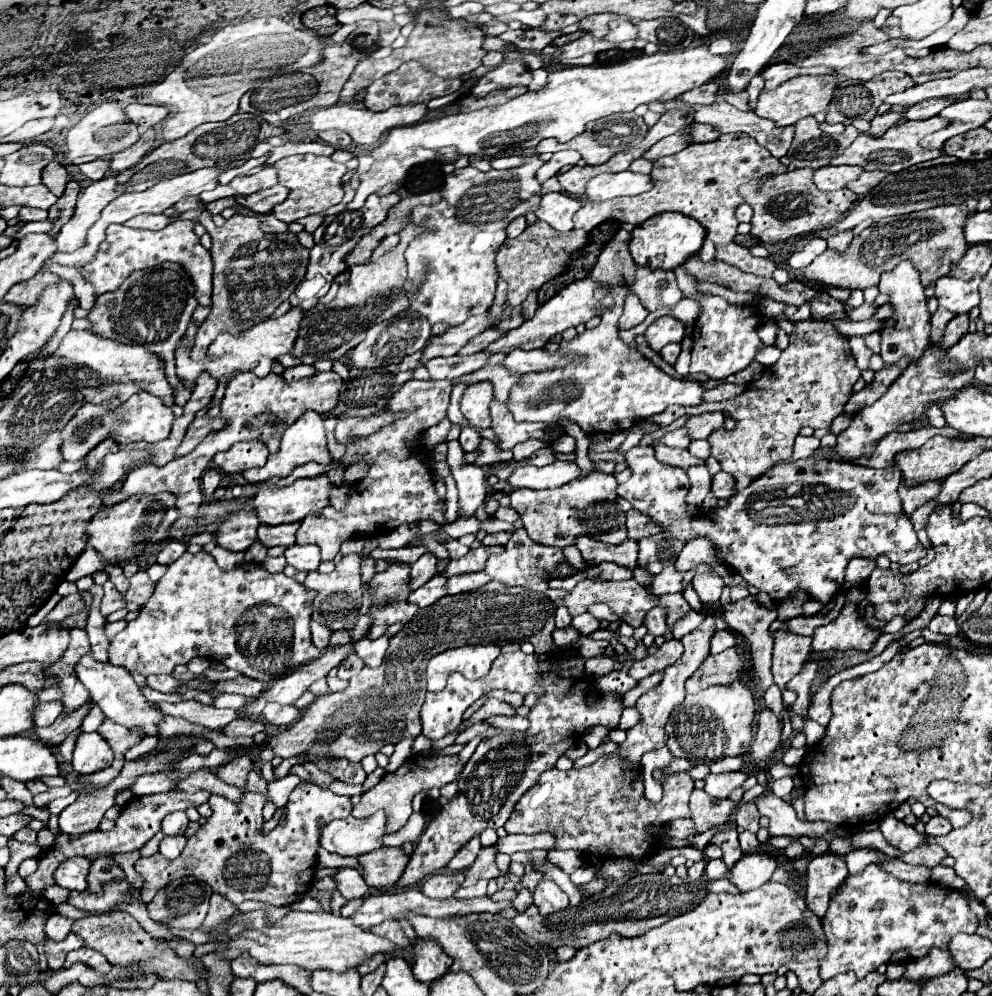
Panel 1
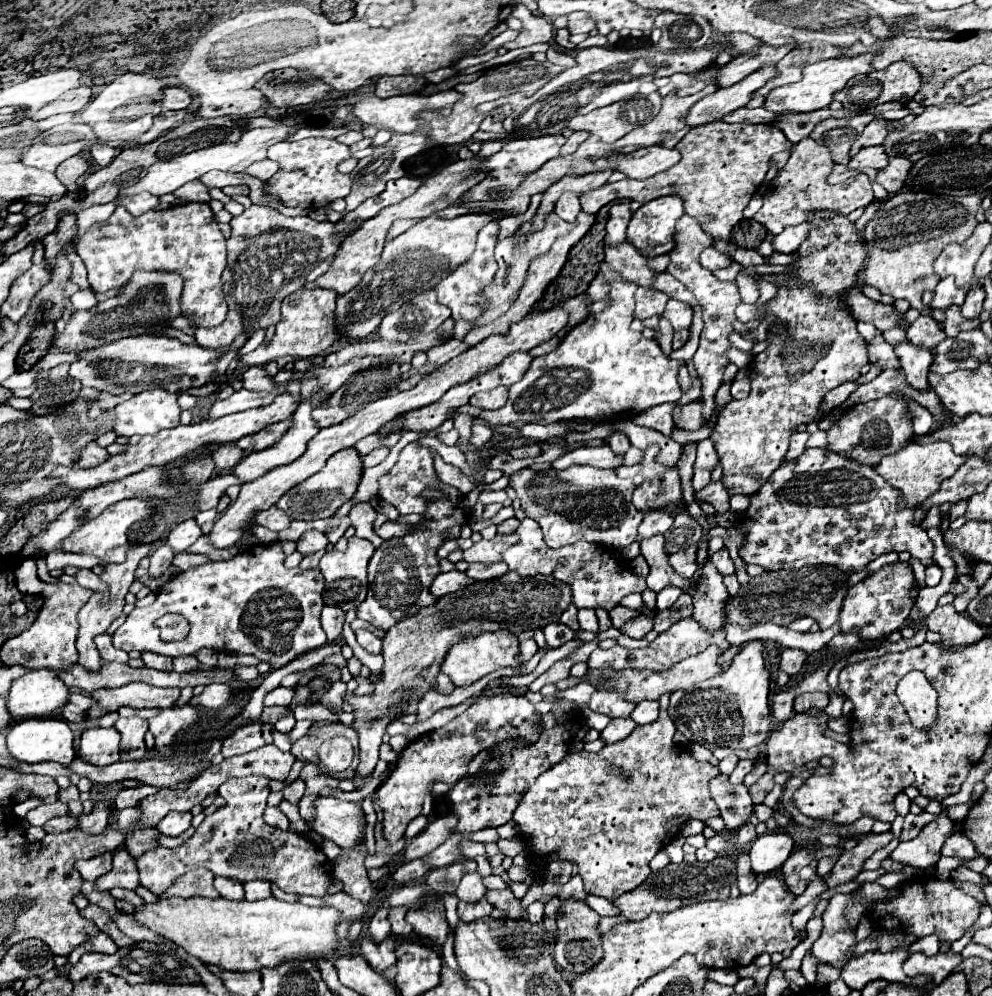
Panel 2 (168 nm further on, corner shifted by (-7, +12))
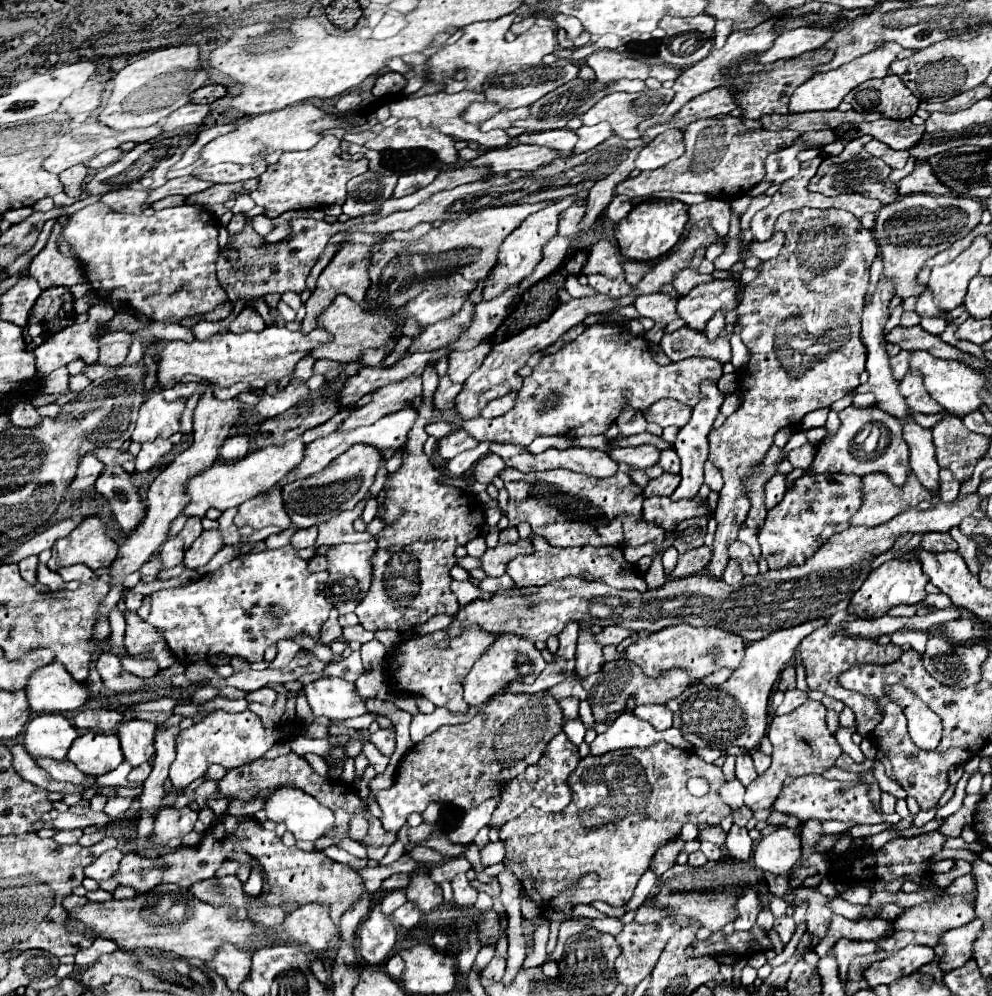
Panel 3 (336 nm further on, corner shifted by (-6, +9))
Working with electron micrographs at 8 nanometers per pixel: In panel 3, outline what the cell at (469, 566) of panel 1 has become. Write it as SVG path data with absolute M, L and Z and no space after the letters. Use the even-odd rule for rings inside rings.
M519 540L517 544L499 544L497 548L493 550L487 550L483 554L483 570L489 574L489 576L503 576L505 574L505 568L507 568L507 562L511 562L517 554L533 554L535 548L525 542L525 540Z

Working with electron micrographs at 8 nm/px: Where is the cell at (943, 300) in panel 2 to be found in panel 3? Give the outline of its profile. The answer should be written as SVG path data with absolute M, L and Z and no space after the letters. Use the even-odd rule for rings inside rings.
M923 290L917 298L917 304L915 304L915 312L923 318L923 316L945 316L945 312L937 310L937 306L933 304L933 294L929 290Z

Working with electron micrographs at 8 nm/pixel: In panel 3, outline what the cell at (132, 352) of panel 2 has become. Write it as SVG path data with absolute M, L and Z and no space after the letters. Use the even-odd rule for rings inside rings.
M267 326L263 332L243 332L233 334L223 328L207 340L194 339L193 342L159 342L147 348L147 354L159 356L159 384L171 388L179 378L195 374L211 384L229 388L237 382L253 382L263 378L267 382L279 382L285 376L293 376L295 366L301 358L309 356L317 346L331 342L333 336L327 330L313 330L309 334L289 332L287 328Z

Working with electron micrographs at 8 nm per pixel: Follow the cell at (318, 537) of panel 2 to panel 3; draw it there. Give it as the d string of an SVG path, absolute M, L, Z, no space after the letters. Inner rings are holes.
M311 526L311 528L305 528L305 530L297 530L293 536L291 536L291 546L293 548L307 548L307 546L313 546L315 544L315 538L317 538L317 526Z

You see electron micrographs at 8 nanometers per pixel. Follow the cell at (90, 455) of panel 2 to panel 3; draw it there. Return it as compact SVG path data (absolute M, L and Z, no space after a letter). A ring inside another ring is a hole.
M107 466L97 478L95 488L107 498L119 528L125 534L135 532L143 522L141 518L145 518L147 504L141 500L135 484L131 482L131 474L127 474L121 466Z

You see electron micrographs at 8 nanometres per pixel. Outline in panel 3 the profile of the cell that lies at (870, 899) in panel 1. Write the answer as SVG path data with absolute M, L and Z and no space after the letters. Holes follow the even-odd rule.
M797 888L795 892L787 894L783 898L789 906L801 906L807 904L807 932L817 934L819 938L823 938L827 934L829 928L829 918L831 918L831 910L827 908L827 898L817 892L817 890L809 890L809 888Z

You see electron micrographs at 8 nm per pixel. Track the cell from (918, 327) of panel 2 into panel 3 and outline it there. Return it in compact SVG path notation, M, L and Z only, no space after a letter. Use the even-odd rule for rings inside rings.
M901 350L897 356L893 356L891 358L891 370L893 370L893 378L897 380L897 382L901 382L901 378L909 372L909 354L911 352L907 352L907 350Z

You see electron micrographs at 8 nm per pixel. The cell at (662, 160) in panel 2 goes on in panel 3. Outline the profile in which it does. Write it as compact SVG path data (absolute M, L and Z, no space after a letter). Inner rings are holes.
M669 128L639 152L635 166L639 170L655 170L655 168L665 166L671 160L677 160L683 152L685 152L683 130L681 128Z

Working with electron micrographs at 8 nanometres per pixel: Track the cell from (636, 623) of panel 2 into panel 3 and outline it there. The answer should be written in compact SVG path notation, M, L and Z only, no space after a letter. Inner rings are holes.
M607 626L599 634L595 634L595 640L601 646L607 646L607 644L615 644L617 646L621 640L625 640L629 636L631 636L631 632L625 630L625 628L621 628L621 626Z

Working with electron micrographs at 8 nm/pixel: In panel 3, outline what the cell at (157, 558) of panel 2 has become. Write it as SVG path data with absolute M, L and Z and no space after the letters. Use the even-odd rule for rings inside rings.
M179 536L169 538L163 546L161 546L161 562L165 568L173 568L177 564L181 564L183 560L183 540Z

